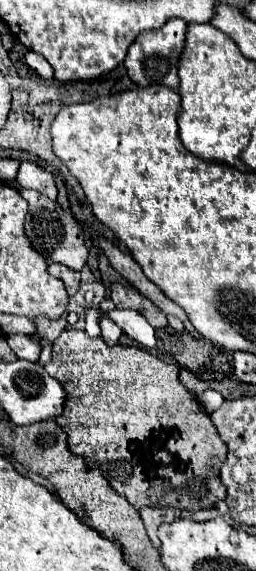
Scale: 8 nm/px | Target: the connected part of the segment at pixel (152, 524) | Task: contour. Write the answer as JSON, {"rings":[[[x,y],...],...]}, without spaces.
{"rings":[[[140,508],[140,516],[144,520],[144,526],[146,526],[146,532],[154,544],[154,548],[160,548],[160,540],[156,536],[156,530],[162,522],[172,522],[174,520],[174,510],[172,508]]]}

